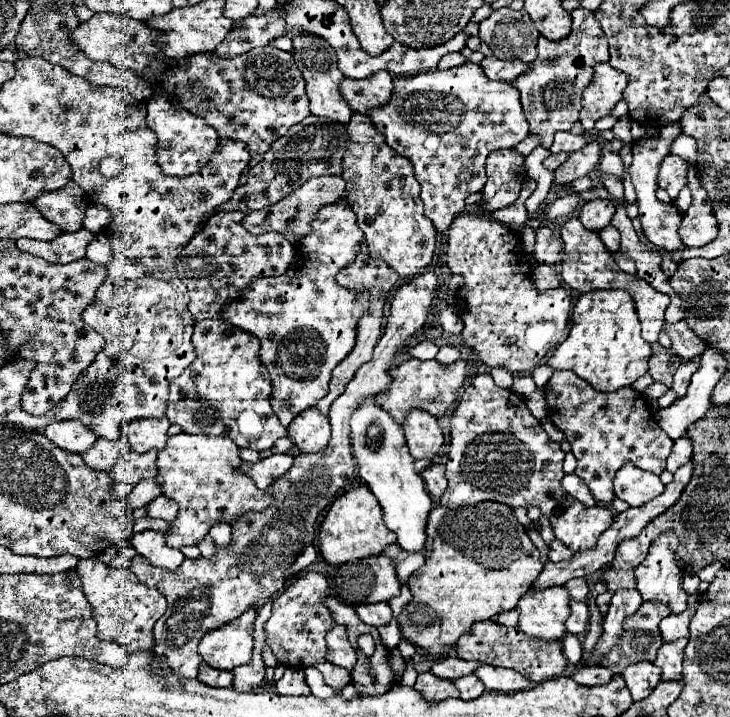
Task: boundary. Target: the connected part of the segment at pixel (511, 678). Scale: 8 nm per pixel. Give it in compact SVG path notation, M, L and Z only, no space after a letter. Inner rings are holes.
M480 665L474 675L486 685L490 691L522 691L530 687L530 681L512 669Z

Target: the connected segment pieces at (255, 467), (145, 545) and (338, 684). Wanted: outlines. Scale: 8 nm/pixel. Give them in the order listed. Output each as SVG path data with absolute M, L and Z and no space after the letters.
M276 453L256 463L244 463L244 469L260 489L266 489L272 481L282 477L292 467L292 463L294 463L294 457L290 453Z
M160 531L136 533L132 537L132 545L152 565L166 569L166 571L176 571L184 561L184 555L178 549L170 549L164 543L164 533L160 533Z
M322 661L322 663L316 663L316 669L324 675L324 681L326 681L334 691L342 691L342 689L350 683L350 671L342 669L342 667L336 667L334 663Z

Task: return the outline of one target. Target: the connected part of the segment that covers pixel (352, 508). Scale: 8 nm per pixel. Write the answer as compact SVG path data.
M358 485L358 487L348 489L346 493L342 493L330 505L330 509L320 525L318 541L320 541L322 557L332 565L340 565L340 563L346 563L352 559L380 555L386 545L396 541L396 535L394 535L394 531L390 531L384 525L380 503L372 495L372 491L366 485Z

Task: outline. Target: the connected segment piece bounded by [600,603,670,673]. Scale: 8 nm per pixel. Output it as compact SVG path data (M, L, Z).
M642 603L642 607L624 621L624 635L616 649L612 649L600 665L622 673L624 667L638 661L654 661L656 651L662 647L658 623L670 615L670 609L662 603Z

